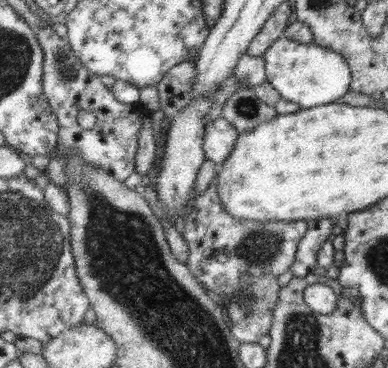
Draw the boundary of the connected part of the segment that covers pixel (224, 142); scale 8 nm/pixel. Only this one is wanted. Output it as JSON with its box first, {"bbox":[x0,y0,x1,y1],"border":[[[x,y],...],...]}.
{"bbox":[203,118,238,167],"border":[[[224,118],[207,121],[203,142],[203,152],[206,152],[207,160],[215,163],[216,167],[223,164],[233,150],[237,135],[238,132]]]}

